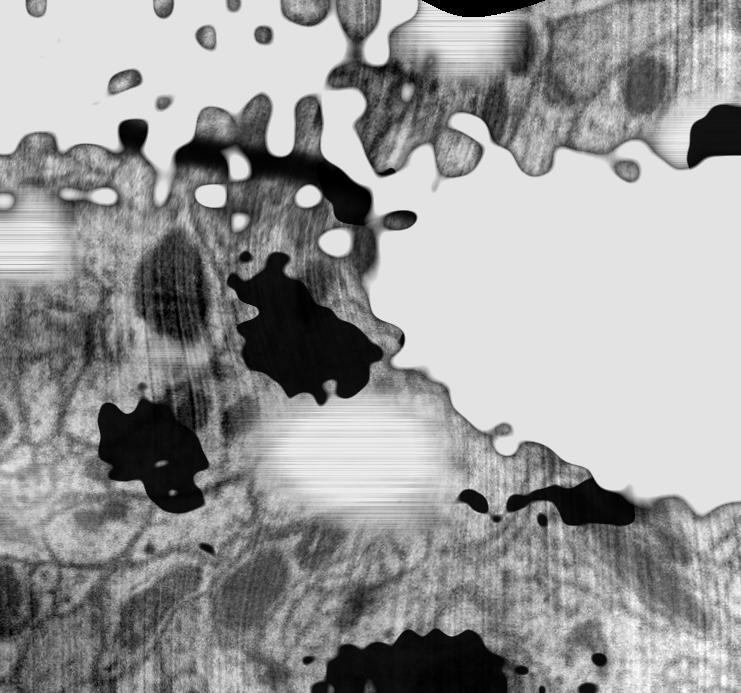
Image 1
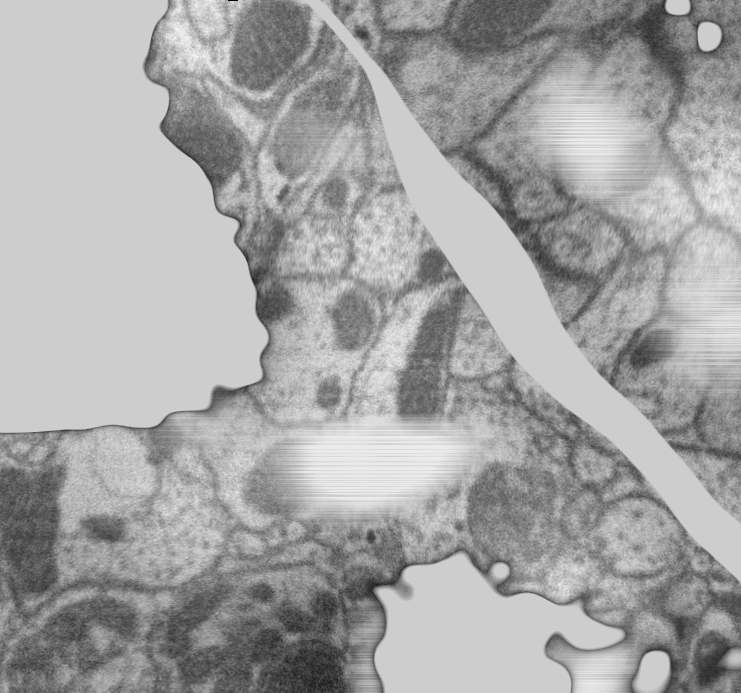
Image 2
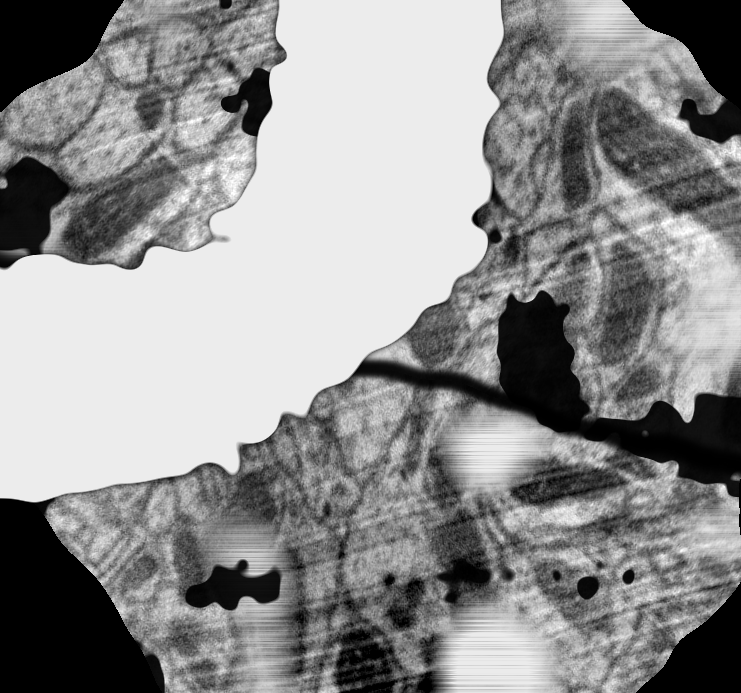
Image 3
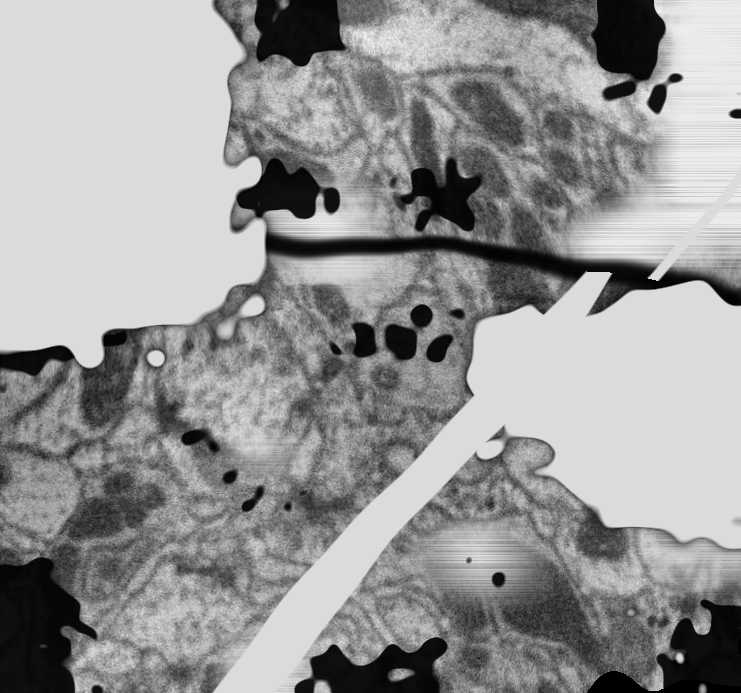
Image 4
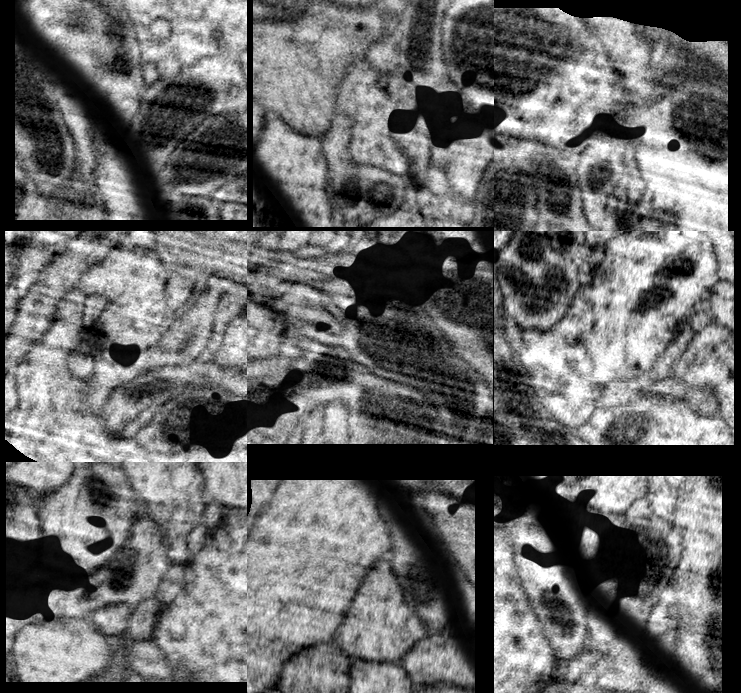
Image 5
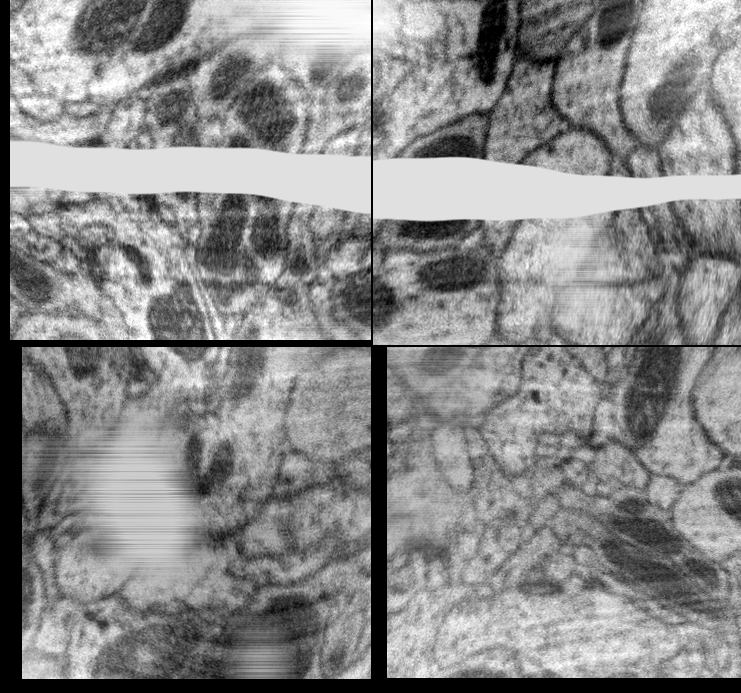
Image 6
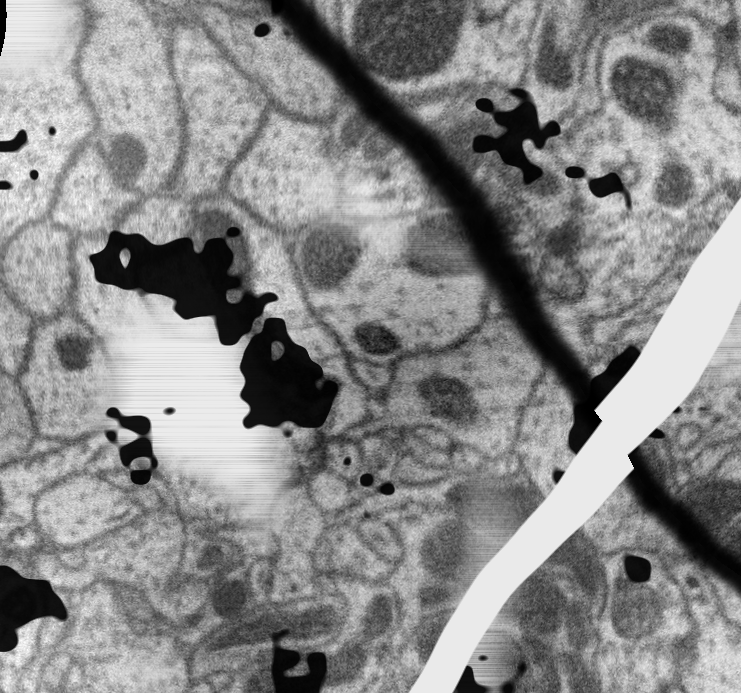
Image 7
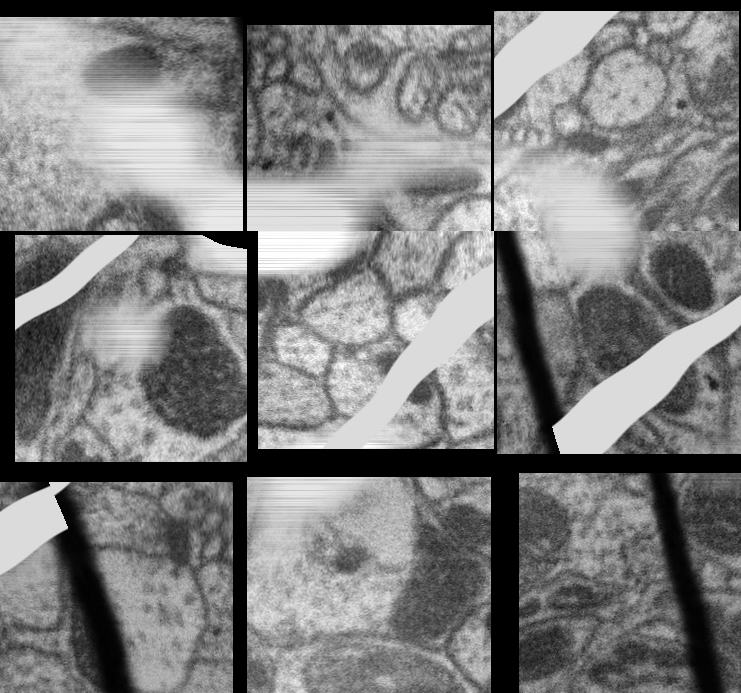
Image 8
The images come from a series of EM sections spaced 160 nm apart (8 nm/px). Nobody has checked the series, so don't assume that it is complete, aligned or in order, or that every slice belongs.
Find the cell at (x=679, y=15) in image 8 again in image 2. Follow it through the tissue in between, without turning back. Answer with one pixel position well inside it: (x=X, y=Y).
(x=591, y=466)

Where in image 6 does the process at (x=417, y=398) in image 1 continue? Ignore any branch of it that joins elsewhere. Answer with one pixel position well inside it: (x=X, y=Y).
(x=448, y=439)

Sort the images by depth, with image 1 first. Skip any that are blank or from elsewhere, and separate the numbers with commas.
1, 6, 4, 3, 5, 7, 2, 8

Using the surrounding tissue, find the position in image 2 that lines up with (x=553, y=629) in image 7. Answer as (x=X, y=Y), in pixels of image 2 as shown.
(x=223, y=642)

